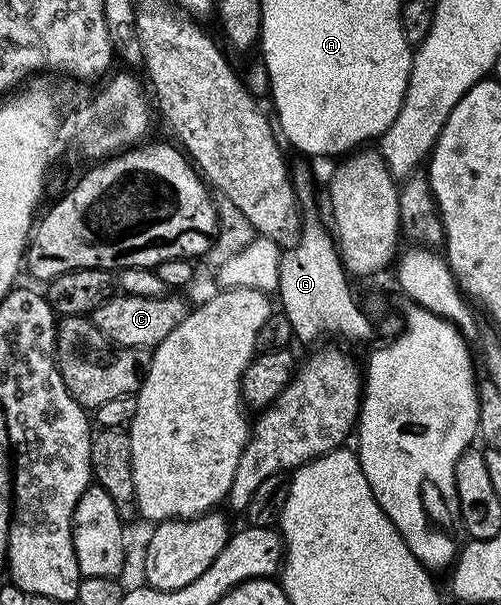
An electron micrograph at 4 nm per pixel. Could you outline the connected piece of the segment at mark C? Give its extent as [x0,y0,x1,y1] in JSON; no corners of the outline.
[90,293,190,349]

